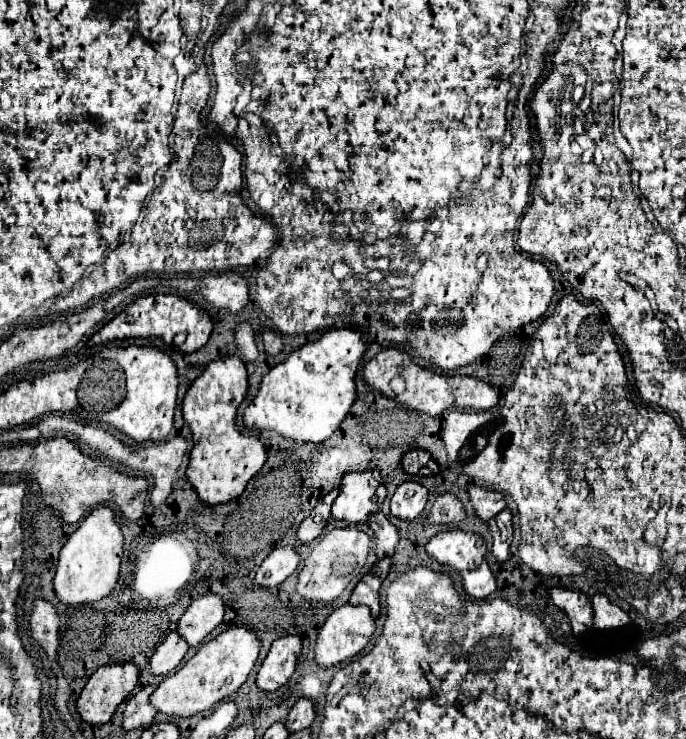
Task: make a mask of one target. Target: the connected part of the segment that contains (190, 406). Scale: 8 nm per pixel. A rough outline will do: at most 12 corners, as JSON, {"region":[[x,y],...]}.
{"region":[[239,356],[209,362],[183,400],[187,478],[205,504],[241,496],[267,450],[235,424]]}

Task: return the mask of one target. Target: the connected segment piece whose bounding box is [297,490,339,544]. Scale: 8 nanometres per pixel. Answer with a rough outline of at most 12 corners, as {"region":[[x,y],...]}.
{"region":[[335,494],[319,500],[301,522],[297,538],[303,544],[315,540],[327,522]]}

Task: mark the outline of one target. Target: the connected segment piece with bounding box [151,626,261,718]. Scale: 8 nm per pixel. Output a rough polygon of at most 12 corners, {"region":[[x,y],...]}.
{"region":[[234,626],[153,692],[177,718],[205,712],[245,684],[261,640]]}

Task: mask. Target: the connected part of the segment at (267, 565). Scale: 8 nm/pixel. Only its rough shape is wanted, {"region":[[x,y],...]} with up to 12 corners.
{"region":[[293,546],[275,548],[261,564],[255,582],[273,588],[299,566]]}

